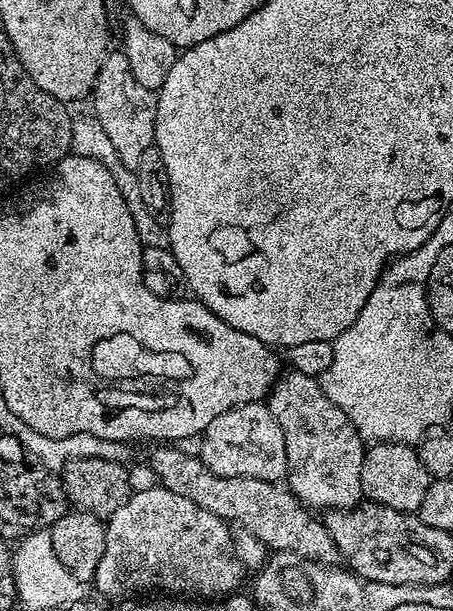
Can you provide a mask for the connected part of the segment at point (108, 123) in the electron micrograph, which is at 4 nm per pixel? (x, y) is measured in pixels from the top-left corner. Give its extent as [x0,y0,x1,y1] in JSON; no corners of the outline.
[90,49,157,168]

